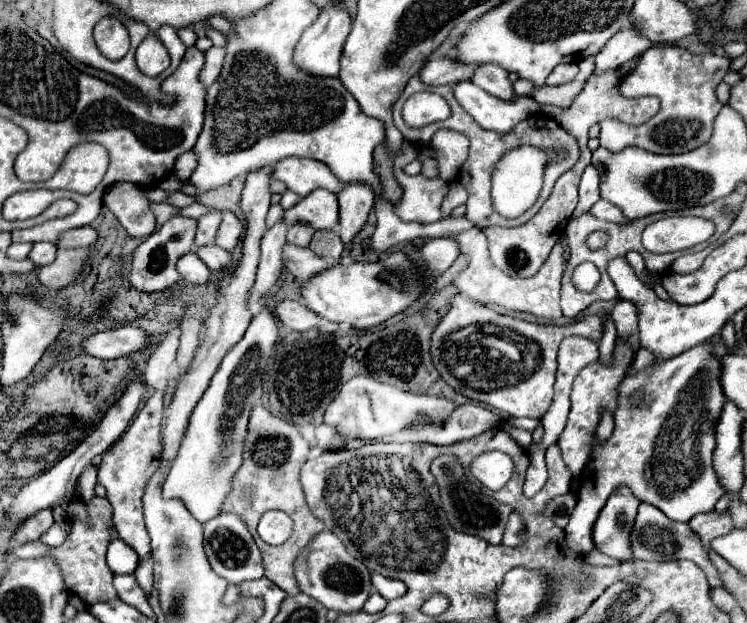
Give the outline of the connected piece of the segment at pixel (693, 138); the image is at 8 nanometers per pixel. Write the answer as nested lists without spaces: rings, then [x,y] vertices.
[[[656,44],[646,50],[628,76],[620,83],[620,92],[627,98],[658,96],[660,112],[640,126],[626,126],[616,120],[600,124],[600,146],[618,152],[626,146],[638,146],[654,154],[684,154],[702,146],[710,134],[714,118],[722,102],[716,98],[716,88],[730,70],[730,60],[716,54],[692,54],[676,44]]]

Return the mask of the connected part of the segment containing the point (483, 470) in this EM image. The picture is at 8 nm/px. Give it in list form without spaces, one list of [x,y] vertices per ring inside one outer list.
[[[486,452],[472,462],[470,470],[486,488],[500,490],[512,478],[514,464],[510,462],[510,456],[502,452]]]

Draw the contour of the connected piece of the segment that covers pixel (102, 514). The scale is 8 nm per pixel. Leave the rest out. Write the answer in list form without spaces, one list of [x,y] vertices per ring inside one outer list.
[[[94,496],[90,502],[86,504],[86,512],[88,512],[88,522],[82,522],[76,516],[70,516],[70,536],[66,536],[64,544],[60,544],[58,548],[50,548],[42,542],[28,542],[22,546],[12,546],[8,556],[14,558],[38,558],[38,556],[54,556],[54,560],[58,560],[58,566],[62,568],[64,580],[66,580],[66,588],[72,594],[78,594],[78,598],[82,598],[86,604],[94,604],[94,602],[102,602],[102,600],[112,600],[116,598],[116,590],[113,586],[113,572],[106,566],[106,548],[108,544],[118,538],[118,532],[112,524],[112,506],[106,498]]]

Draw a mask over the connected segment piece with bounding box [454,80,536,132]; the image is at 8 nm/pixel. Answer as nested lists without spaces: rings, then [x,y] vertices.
[[[470,80],[458,82],[454,88],[454,96],[458,104],[476,120],[480,128],[494,132],[510,132],[514,124],[524,120],[536,108],[534,100],[528,96],[502,100],[474,86]]]

